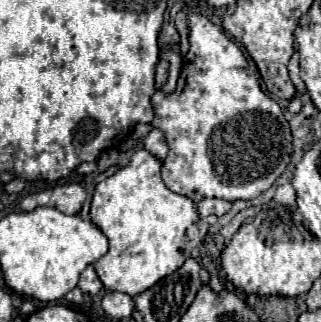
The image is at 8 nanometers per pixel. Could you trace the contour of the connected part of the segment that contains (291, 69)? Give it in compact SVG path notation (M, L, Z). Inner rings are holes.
M297 51L294 52L294 56L292 56L290 64L288 64L288 72L297 91L301 92L302 88L305 89L305 84L300 77L299 54Z

